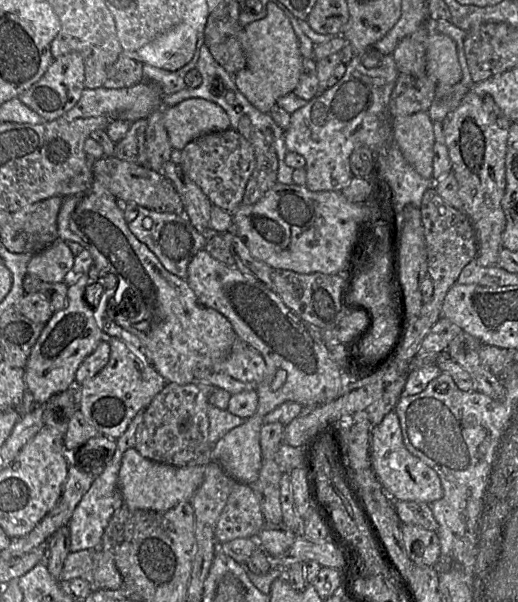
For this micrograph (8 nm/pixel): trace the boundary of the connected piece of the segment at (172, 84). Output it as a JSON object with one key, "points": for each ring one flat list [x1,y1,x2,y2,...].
{"points":[[196,51,193,59,187,65,177,71,169,71,144,64,144,81,157,85,162,92,162,97,182,91,185,88,189,88,185,83,185,75,188,73,188,71,195,69,198,58,199,53]]}

